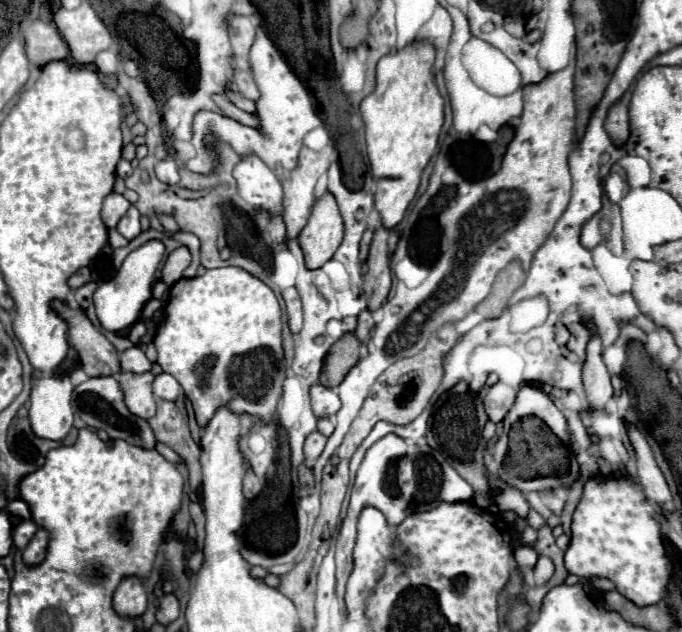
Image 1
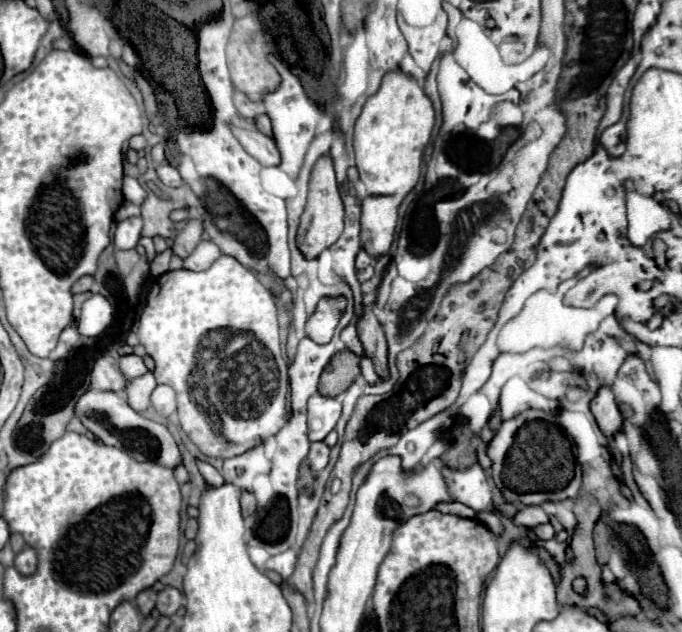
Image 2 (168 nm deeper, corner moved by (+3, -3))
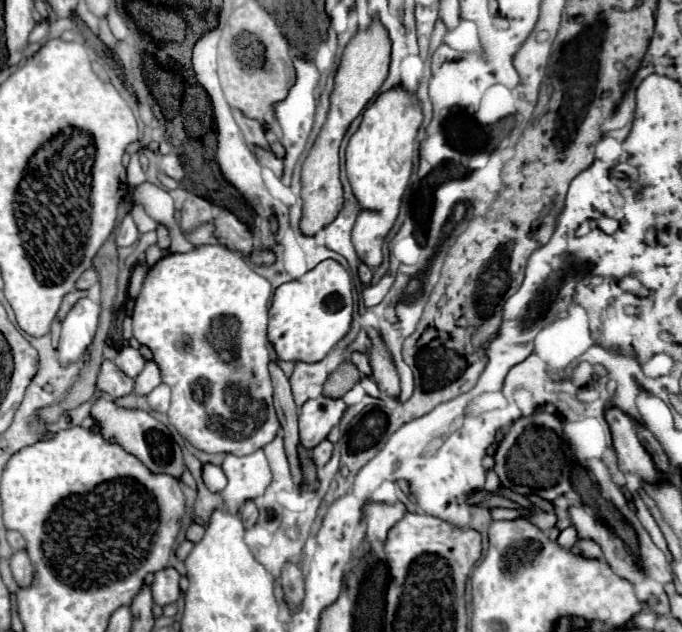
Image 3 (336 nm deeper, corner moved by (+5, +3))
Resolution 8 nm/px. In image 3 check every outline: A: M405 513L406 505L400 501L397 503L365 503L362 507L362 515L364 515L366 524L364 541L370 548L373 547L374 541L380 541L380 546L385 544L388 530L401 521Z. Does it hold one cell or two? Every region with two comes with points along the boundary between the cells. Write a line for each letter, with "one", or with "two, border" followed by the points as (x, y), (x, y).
A: one

